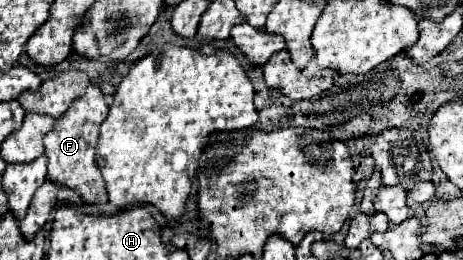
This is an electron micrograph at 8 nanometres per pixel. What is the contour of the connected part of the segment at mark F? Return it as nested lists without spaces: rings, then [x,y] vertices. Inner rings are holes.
[[[98,86],[86,90],[82,100],[76,100],[62,120],[56,120],[54,130],[44,138],[44,154],[48,158],[48,180],[54,184],[74,188],[86,204],[106,204],[108,194],[104,188],[104,180],[100,168],[96,166],[96,142],[100,136],[100,124],[108,116],[108,106],[104,102],[104,94]]]

